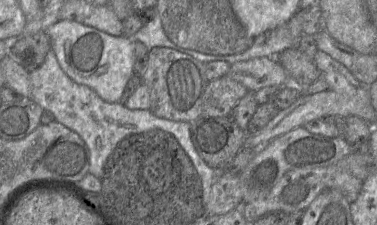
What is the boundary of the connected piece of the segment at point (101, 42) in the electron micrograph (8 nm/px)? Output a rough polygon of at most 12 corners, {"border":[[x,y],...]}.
{"border":[[69,20],[46,30],[62,70],[108,103],[133,75],[133,42]]}

